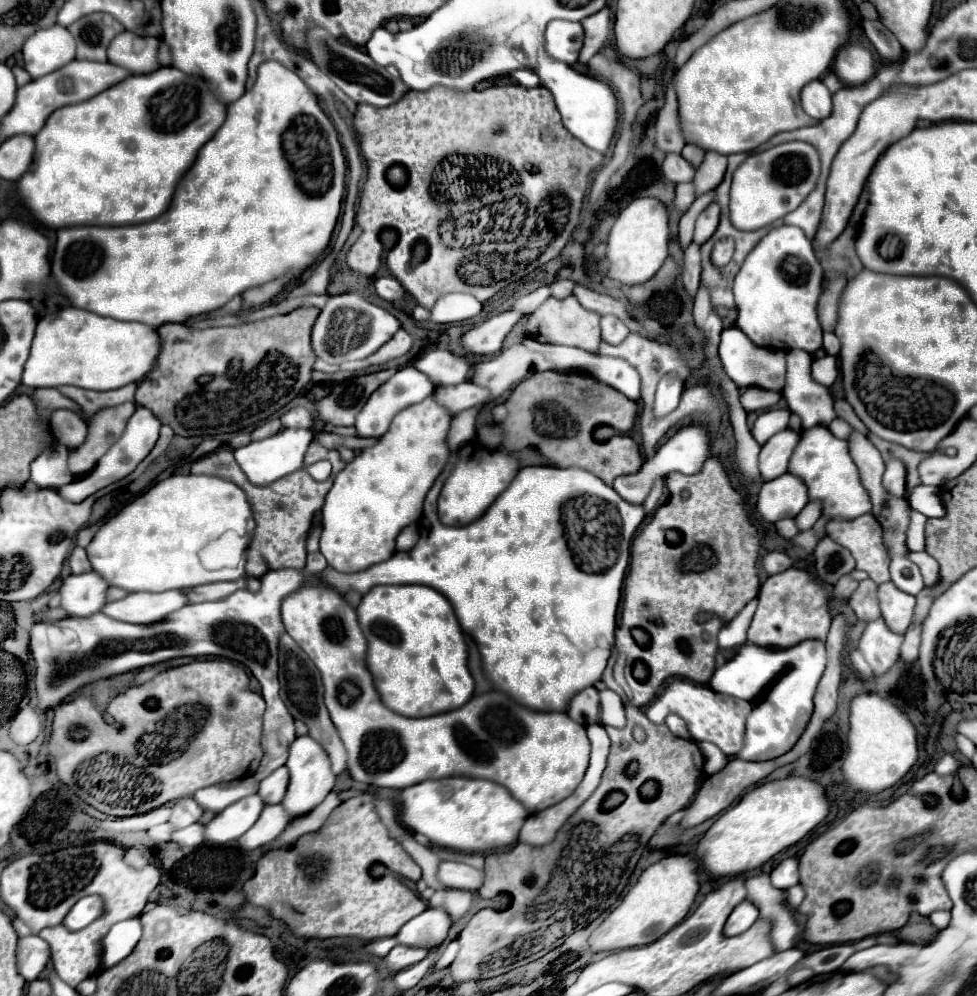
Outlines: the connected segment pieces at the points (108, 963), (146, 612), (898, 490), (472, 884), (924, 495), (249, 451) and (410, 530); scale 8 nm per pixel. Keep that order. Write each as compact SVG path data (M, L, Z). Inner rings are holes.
M129 919L113 925L113 929L109 931L109 941L105 939L105 957L101 959L103 968L113 967L117 961L125 959L139 939L141 939L139 919Z
M183 591L131 593L119 601L107 603L101 613L125 623L155 623L165 619L171 611L181 609L181 605L185 605Z
M889 461L885 475L883 475L883 487L893 497L905 497L905 467L901 461Z
M441 861L437 879L441 885L449 889L467 889L477 891L483 885L483 873L473 869L471 865L457 863L457 861Z
M919 485L919 487L911 493L909 505L911 505L913 509L917 509L919 513L925 513L927 517L943 517L943 515L947 513L945 507L943 507L943 503L941 503L941 499L939 499L939 501L937 501L937 499L931 499L929 487L923 487L923 485Z
M281 429L279 433L275 433L267 439L251 441L249 445L235 449L235 459L243 467L243 471L251 483L267 485L267 483L273 483L275 479L283 477L285 473L293 473L293 469L297 471L297 467L303 465L303 455L311 441L313 441L311 429Z
M407 525L407 527L399 533L399 537L397 537L397 549L399 549L399 551L409 551L409 549L415 547L417 539L419 539L417 525Z

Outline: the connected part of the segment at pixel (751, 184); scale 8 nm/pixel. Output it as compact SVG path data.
M791 141L773 149L749 155L733 173L729 219L739 231L757 231L769 227L777 219L799 207L799 203L813 191L819 177L819 155L809 143Z

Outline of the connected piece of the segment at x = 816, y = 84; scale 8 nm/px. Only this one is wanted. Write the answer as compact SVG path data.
M819 79L807 83L801 89L801 107L803 107L803 111L809 117L815 117L815 119L829 117L829 111L831 111L831 93L827 91L827 87Z

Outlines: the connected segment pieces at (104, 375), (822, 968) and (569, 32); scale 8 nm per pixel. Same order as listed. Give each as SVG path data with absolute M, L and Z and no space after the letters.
M65 307L57 315L39 321L29 359L23 371L27 387L75 385L93 391L109 391L127 383L139 383L155 365L161 339L155 327L137 321L117 321L91 311Z
M831 945L825 949L819 949L805 957L805 963L801 967L813 969L817 975L839 971L841 965L855 953L857 949L853 945Z
M551 21L545 29L545 51L567 65L577 61L577 51L581 49L581 23L571 21Z

